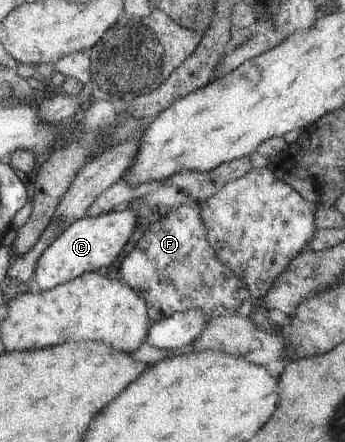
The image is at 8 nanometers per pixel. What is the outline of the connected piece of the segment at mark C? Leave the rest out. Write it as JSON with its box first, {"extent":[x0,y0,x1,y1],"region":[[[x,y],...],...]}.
{"extent":[34,209,139,290],"region":[[[129,209],[119,212],[112,211],[99,216],[86,215],[76,223],[69,225],[40,256],[34,275],[36,285],[40,290],[47,290],[76,280],[78,276],[85,273],[96,272],[102,267],[110,267],[122,253],[134,229],[138,227],[139,219],[138,211]]]}

